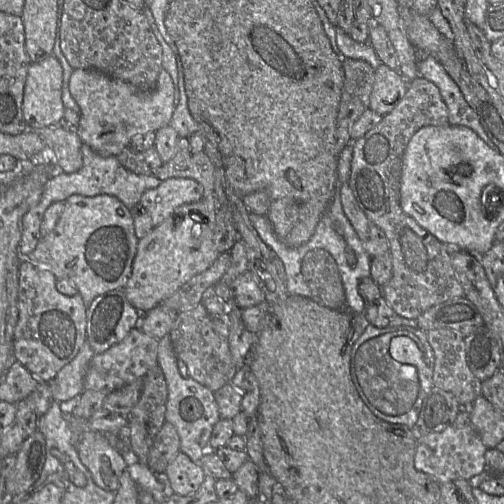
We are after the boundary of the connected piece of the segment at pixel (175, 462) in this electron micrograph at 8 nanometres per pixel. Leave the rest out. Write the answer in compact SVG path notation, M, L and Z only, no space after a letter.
M180 451L167 466L163 480L166 481L172 493L190 495L200 488L205 476L204 467L200 463L193 462Z

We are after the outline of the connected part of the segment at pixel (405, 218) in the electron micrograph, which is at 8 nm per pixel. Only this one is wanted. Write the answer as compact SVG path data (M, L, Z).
M418 76L408 82L407 91L396 107L384 115L382 120L364 136L351 143L352 159L348 180L349 187L361 210L385 233L389 242L389 253L392 256L392 277L382 287L383 296L396 314L414 320L434 305L465 296L463 287L453 268L451 246L442 243L422 228L400 206L403 159L410 139L419 129L425 126L446 126L449 124L448 108L439 89L429 80Z

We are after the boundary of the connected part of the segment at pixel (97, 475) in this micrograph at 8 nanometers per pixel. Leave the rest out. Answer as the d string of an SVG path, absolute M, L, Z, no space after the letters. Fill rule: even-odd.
M65 414L65 419L79 458L94 482L106 491L116 492L121 475L127 471L129 463L136 462L135 456L129 450L121 454L114 449L105 434L89 429L88 420L74 414Z

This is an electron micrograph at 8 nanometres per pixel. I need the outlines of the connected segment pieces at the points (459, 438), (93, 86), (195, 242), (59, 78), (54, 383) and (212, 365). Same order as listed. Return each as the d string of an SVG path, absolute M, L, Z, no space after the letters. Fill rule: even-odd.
M452 424L442 430L417 438L414 466L418 471L435 478L439 483L453 482L456 479L475 482L487 470L485 464L486 450L487 447L472 425L456 427Z
M74 69L69 91L80 110L75 131L84 145L101 156L117 156L138 135L156 132L170 125L175 110L175 83L166 70L158 76L153 90L145 91L95 69Z
M215 195L178 207L173 216L139 239L132 272L123 291L127 300L146 313L173 296L195 275L205 271L221 254L214 242L218 199Z
M50 55L28 68L23 94L23 117L29 128L56 126L64 122L63 68Z
M85 342L75 358L48 382L55 401L67 401L82 393L87 369L94 356L91 346Z
M203 303L192 310L179 313L168 336L178 359L185 363L191 378L213 392L231 383L237 365L232 357L228 339L221 337L213 329L210 314Z

